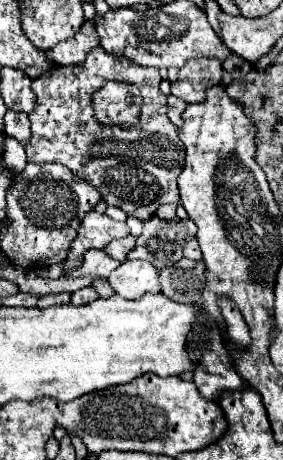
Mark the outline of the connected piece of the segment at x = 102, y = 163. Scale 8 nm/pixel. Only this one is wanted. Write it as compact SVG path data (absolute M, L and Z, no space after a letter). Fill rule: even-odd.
M94 48L84 64L58 68L42 78L32 80L32 90L38 96L38 104L32 112L32 140L26 146L28 162L44 164L58 162L68 166L74 176L84 178L102 194L102 198L122 208L128 216L134 216L142 222L150 220L152 214L162 204L178 204L180 196L176 192L176 180L180 176L180 168L184 168L184 144L180 144L178 126L174 126L166 116L166 96L160 92L160 74L156 68L140 68L138 64L128 64L128 60L118 60L102 48ZM108 80L124 80L132 82L140 88L144 98L140 122L132 128L128 126L100 126L92 112L92 92L104 86Z

